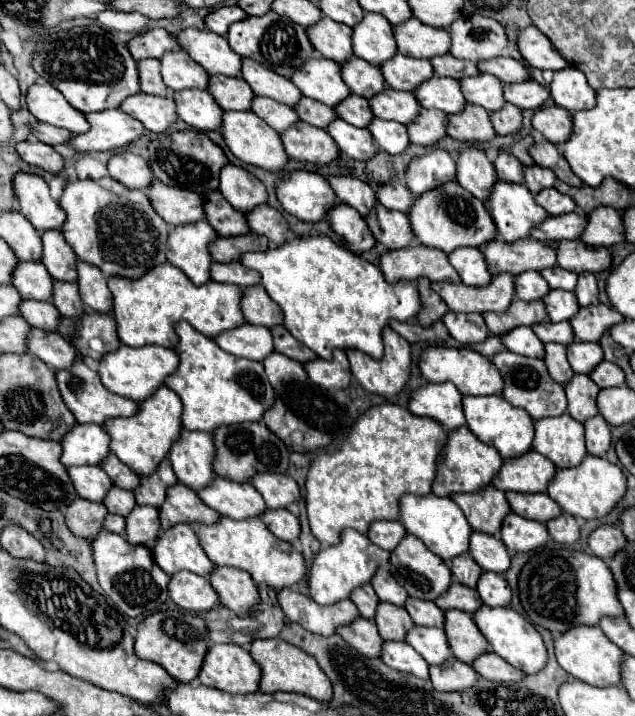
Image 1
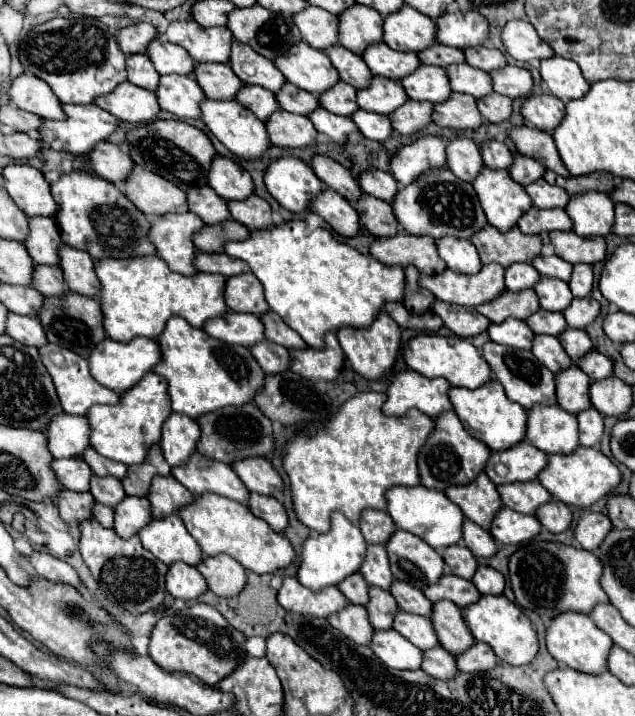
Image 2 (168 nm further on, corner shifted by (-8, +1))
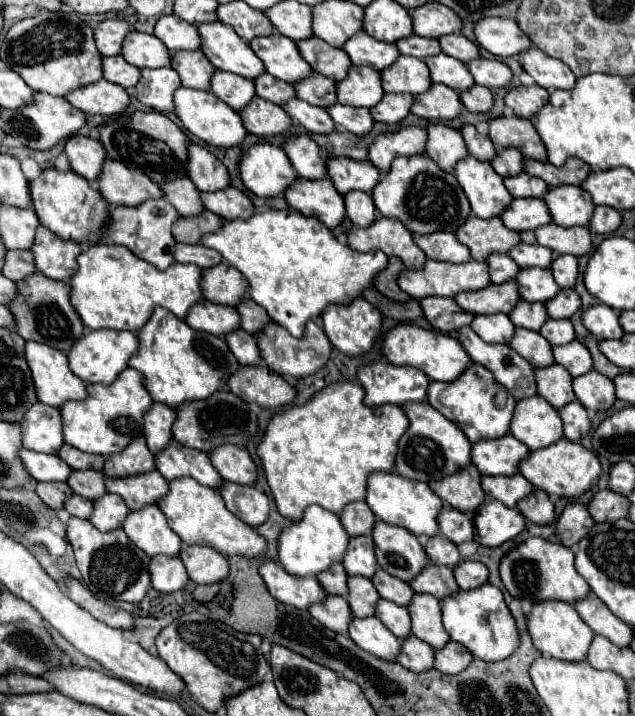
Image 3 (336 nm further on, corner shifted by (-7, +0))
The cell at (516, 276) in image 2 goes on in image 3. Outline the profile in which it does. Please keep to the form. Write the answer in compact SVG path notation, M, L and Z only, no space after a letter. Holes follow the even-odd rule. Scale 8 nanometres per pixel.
M507 254L489 256L487 266L489 266L489 274L491 274L493 284L503 284L503 282L509 282L509 280L515 280L519 270L521 270Z

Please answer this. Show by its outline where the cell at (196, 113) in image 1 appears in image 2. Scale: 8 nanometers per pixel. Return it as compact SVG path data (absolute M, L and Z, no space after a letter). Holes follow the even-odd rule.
M160 75L158 89L154 91L160 109L172 113L178 119L198 119L200 101L204 93L196 85L196 79L188 75Z

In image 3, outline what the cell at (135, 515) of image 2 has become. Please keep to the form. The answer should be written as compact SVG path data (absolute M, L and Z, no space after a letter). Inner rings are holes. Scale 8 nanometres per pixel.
M109 492L93 504L95 504L95 512L89 518L89 522L103 532L121 528L123 518L127 518L127 514L131 512L127 504L123 504L123 498L119 498L117 494L109 494Z

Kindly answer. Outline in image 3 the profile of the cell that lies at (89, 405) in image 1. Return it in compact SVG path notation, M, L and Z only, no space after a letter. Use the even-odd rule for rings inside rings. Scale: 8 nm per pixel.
M27 342L25 358L33 372L39 402L61 408L63 402L87 398L87 384L71 374L67 356L61 350L41 342Z

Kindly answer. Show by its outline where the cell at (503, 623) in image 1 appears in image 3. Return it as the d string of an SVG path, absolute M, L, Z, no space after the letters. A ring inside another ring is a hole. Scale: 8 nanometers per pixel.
M485 584L475 590L461 590L445 600L441 600L443 608L443 626L449 632L451 640L463 644L475 658L485 662L497 662L509 658L519 648L519 632L511 610L507 608L503 594L499 588Z

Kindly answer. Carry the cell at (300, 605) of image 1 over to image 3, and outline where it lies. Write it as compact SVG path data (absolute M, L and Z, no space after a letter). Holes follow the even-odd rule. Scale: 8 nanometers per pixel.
M265 560L259 572L271 596L283 604L307 610L315 602L323 602L327 598L327 592L323 590L323 586L319 586L317 578L295 578L273 560Z

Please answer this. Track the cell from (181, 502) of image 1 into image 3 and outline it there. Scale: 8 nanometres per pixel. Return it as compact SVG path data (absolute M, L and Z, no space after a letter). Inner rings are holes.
M153 470L147 474L117 480L107 478L107 490L123 496L123 500L131 510L141 510L143 506L157 504L163 496L167 496L169 482L157 470Z

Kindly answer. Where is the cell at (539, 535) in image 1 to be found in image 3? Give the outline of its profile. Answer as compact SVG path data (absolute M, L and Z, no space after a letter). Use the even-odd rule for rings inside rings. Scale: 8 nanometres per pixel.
M487 500L475 514L475 540L483 546L501 546L525 530L525 518L517 508Z

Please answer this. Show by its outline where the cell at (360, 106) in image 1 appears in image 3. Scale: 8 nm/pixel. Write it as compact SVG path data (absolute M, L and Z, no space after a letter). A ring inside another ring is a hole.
M313 74L309 78L305 78L303 82L295 84L295 92L297 98L313 104L313 106L333 106L337 104L335 98L335 80L321 76L321 74Z

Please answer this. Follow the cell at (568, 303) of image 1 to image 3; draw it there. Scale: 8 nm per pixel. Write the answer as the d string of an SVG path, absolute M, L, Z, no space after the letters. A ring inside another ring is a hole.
M521 268L517 276L519 294L527 302L547 302L559 294L559 284L555 282L551 270L543 268Z

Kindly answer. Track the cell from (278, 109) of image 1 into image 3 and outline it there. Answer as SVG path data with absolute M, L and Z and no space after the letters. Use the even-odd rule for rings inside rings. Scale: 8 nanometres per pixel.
M217 70L211 80L211 92L237 112L243 110L257 96L253 80L239 78L237 74L221 72L221 70Z

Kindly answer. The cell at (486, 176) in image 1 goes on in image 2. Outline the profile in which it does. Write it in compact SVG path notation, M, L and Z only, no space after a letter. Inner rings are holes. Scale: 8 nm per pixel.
M456 137L456 139L448 141L448 145L446 145L446 159L448 159L446 167L456 177L460 177L460 179L464 179L468 183L484 167L484 161L480 157L478 145L472 139L468 139L468 137Z

